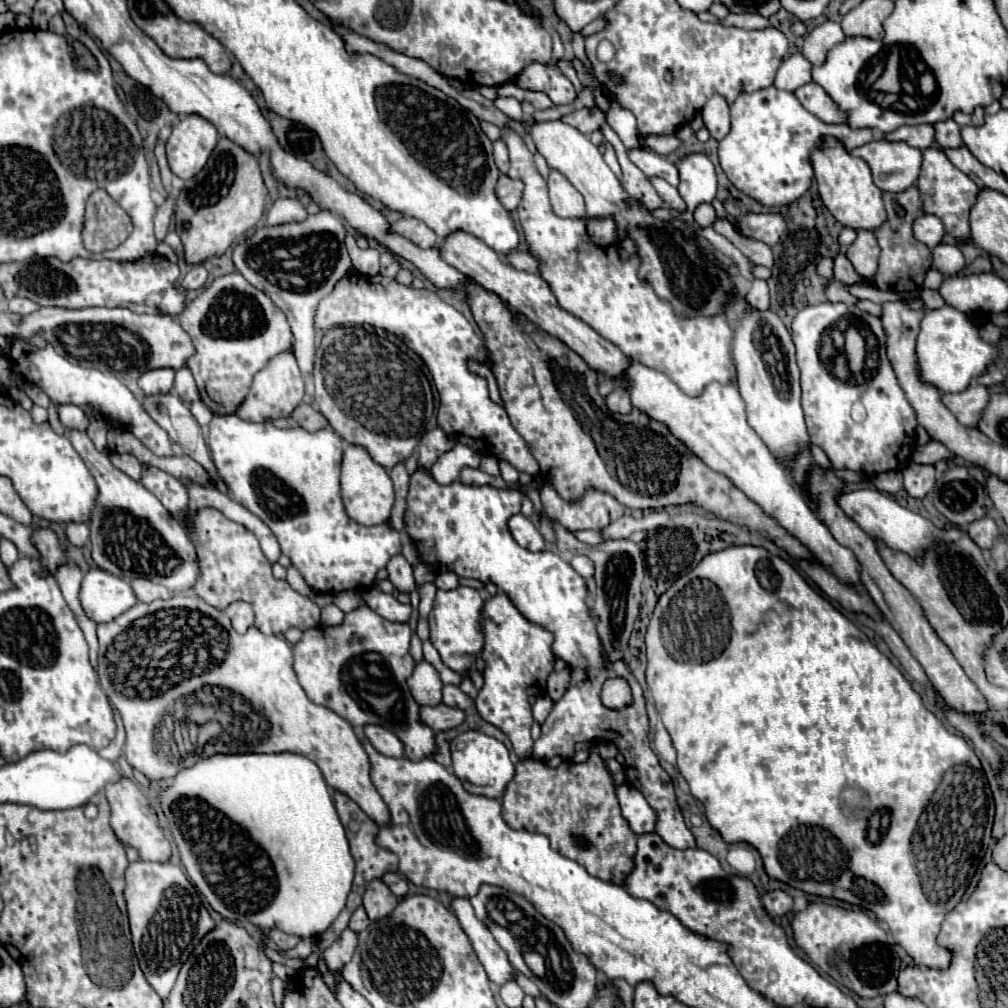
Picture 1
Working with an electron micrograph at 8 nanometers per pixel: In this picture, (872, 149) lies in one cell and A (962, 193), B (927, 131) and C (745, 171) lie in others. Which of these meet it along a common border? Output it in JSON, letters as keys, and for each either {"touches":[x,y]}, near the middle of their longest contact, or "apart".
{"A":{"touches":[920,168]},"B":{"touches":[902,141]},"C":{"touches":[863,143]}}

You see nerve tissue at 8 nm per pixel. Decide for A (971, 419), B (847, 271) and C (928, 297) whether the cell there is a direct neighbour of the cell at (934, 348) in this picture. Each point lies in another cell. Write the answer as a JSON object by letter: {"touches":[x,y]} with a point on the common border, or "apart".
{"A":{"touches":[958,391]},"B":"apart","C":{"touches":[936,308]}}

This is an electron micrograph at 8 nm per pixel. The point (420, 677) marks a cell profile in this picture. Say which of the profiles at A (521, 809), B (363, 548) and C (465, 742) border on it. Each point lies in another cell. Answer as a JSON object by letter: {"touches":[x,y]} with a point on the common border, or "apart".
{"A":"apart","B":"apart","C":"apart"}

